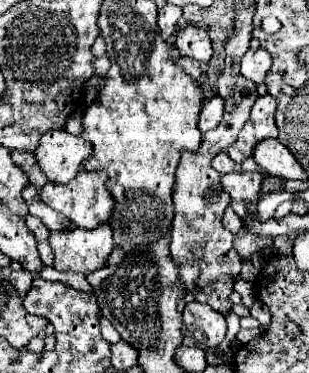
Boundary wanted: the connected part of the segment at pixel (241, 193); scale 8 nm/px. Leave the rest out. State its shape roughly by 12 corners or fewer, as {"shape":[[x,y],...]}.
{"shape":[[258,171],[222,175],[232,199],[256,201],[262,175]]}

